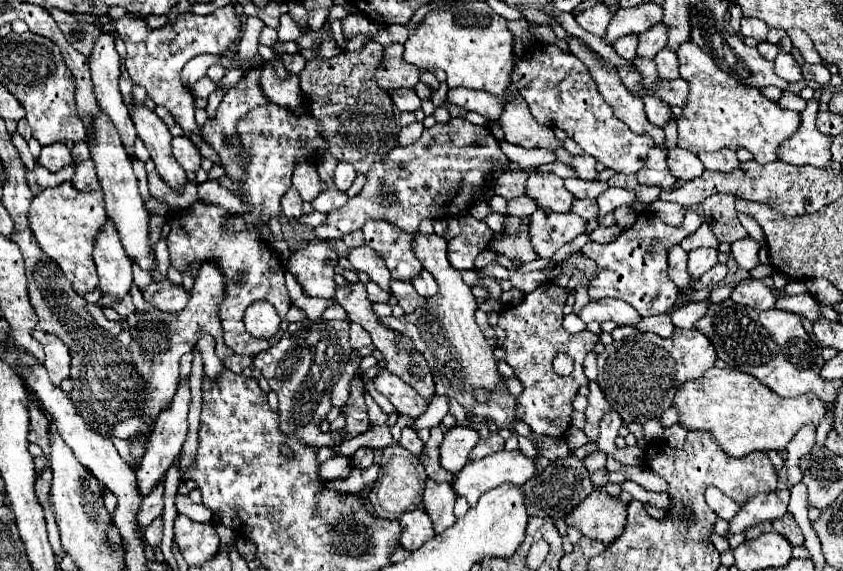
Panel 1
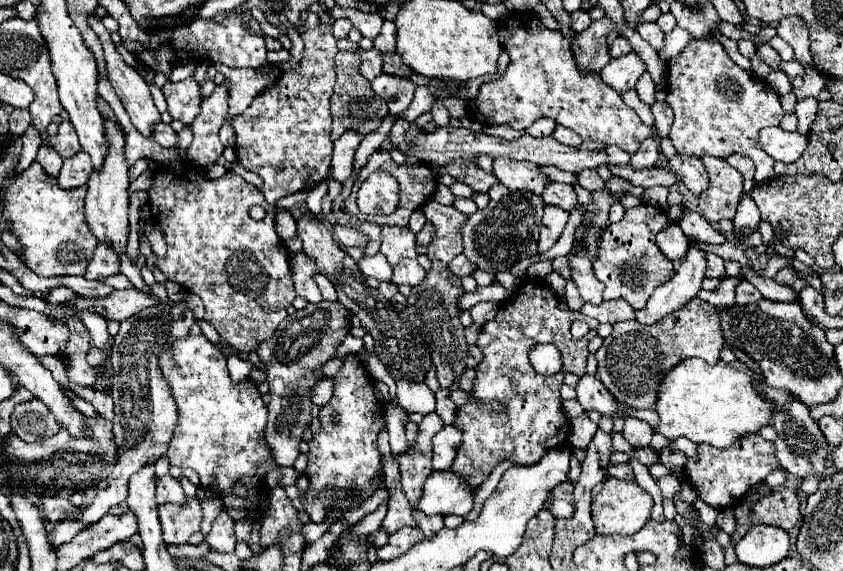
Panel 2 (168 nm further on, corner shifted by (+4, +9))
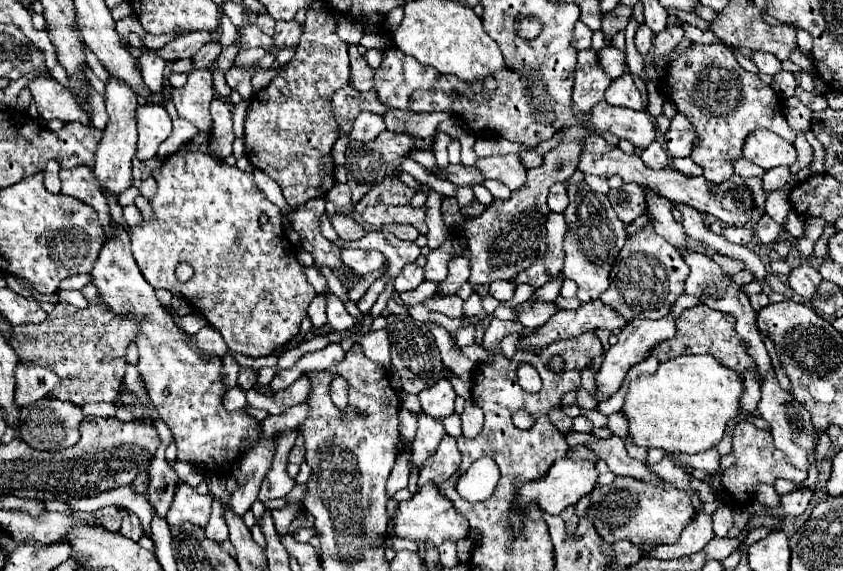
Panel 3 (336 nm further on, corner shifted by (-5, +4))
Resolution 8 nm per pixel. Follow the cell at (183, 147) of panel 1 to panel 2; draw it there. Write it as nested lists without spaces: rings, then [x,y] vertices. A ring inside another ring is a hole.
[[[159,123],[159,125],[153,129],[153,135],[155,135],[155,141],[157,141],[161,147],[165,147],[165,149],[177,147],[177,139],[179,139],[179,135],[171,129],[171,125]]]

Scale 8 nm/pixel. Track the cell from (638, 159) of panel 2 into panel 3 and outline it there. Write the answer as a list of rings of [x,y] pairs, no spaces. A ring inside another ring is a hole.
[[[652,142],[644,152],[642,152],[642,162],[650,168],[666,168],[668,166],[668,152],[662,148],[660,142]]]

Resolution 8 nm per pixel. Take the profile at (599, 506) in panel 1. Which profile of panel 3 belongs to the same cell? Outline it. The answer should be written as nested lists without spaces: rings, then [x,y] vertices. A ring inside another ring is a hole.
[[[616,476],[608,486],[596,486],[590,494],[588,518],[604,542],[614,544],[620,540],[634,542],[638,546],[662,546],[676,544],[682,530],[694,520],[696,510],[686,490],[662,480],[660,484],[642,482],[636,478]]]

